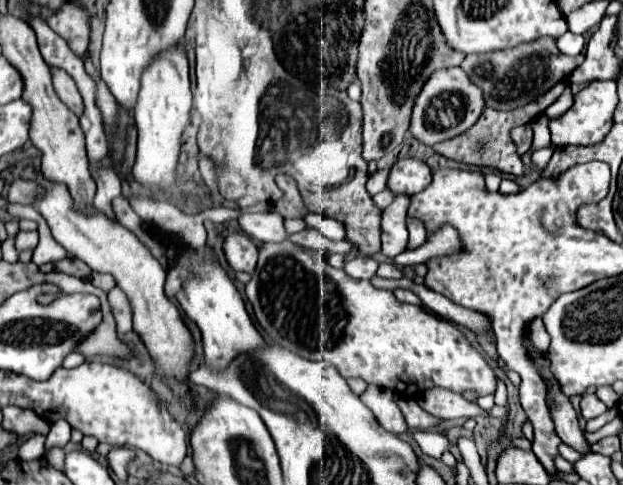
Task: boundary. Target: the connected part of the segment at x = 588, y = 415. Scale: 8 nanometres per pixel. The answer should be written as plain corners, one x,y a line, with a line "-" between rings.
595,394
581,398
581,416
583,416
585,420
597,418
597,416
601,416
605,410
607,410
607,406
605,406
603,402
599,402
599,400
595,398

